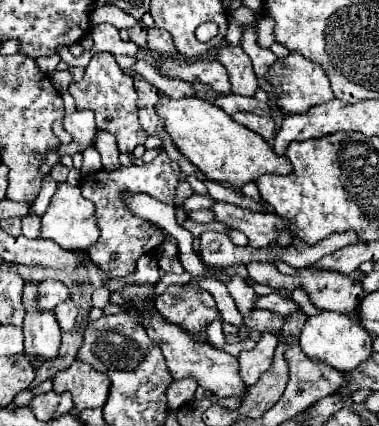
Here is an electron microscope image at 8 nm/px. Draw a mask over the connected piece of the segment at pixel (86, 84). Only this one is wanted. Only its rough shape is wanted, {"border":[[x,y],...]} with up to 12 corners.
{"border":[[94,54],[68,92],[122,154],[146,142],[134,78]]}

